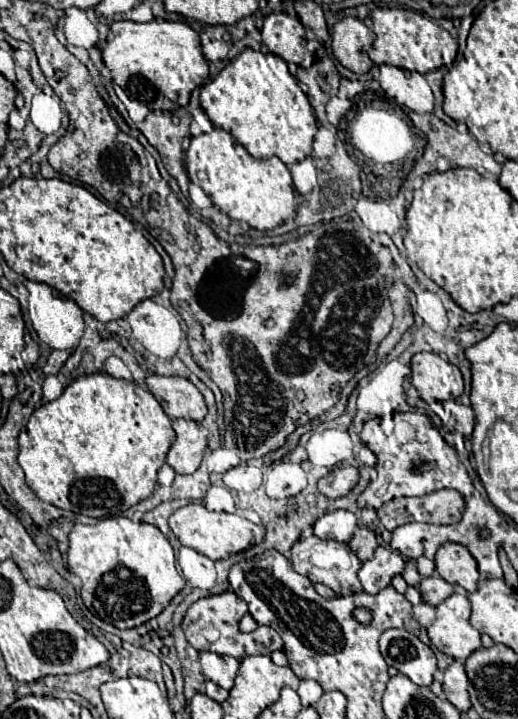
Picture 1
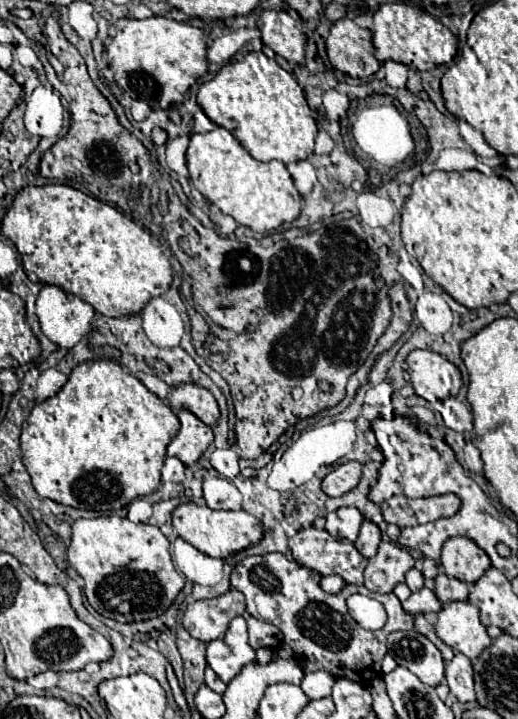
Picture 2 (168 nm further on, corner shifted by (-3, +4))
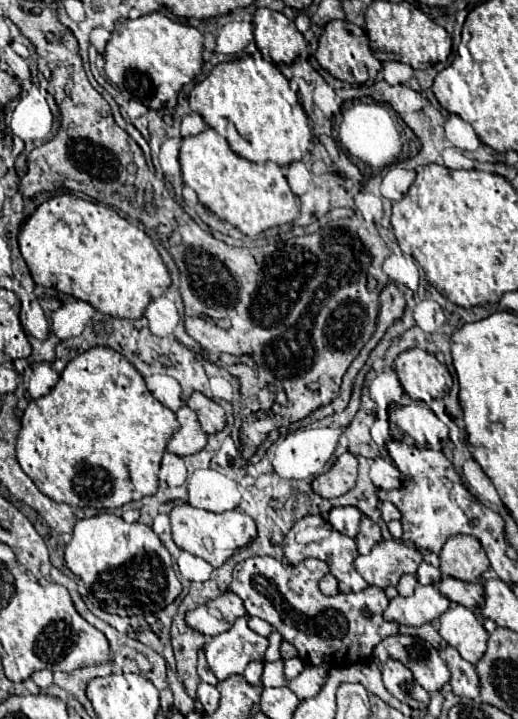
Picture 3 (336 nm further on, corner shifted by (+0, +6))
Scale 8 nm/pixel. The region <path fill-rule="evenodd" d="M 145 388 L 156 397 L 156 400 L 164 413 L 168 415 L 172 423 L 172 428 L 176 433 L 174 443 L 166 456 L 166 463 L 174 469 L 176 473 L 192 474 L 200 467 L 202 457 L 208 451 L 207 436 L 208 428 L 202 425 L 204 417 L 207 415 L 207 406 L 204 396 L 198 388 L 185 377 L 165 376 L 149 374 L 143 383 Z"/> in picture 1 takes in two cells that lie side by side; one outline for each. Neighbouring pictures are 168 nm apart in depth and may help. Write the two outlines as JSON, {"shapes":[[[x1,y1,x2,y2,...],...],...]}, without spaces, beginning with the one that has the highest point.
{"shapes":[[[149,374,143,384,170,420,182,418,202,422,207,415,204,396,185,377]],[[176,418,171,423,176,436,166,463,176,473,192,474,200,467,202,457,208,451,208,428,193,419]]]}

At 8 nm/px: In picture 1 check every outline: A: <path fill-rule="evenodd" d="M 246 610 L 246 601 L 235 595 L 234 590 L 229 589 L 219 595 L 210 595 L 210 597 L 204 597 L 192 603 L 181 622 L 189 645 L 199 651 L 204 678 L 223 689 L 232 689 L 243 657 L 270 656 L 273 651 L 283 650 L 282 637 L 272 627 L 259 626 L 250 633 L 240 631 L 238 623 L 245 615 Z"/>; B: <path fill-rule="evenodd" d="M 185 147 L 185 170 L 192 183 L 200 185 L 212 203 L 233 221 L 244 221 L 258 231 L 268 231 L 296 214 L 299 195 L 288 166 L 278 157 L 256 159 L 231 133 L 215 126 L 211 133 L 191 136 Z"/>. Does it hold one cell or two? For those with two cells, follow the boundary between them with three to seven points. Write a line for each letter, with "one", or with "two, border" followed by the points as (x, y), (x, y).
A: two, border (199, 652), (210, 650), (219, 654), (234, 656), (240, 660)
B: one

